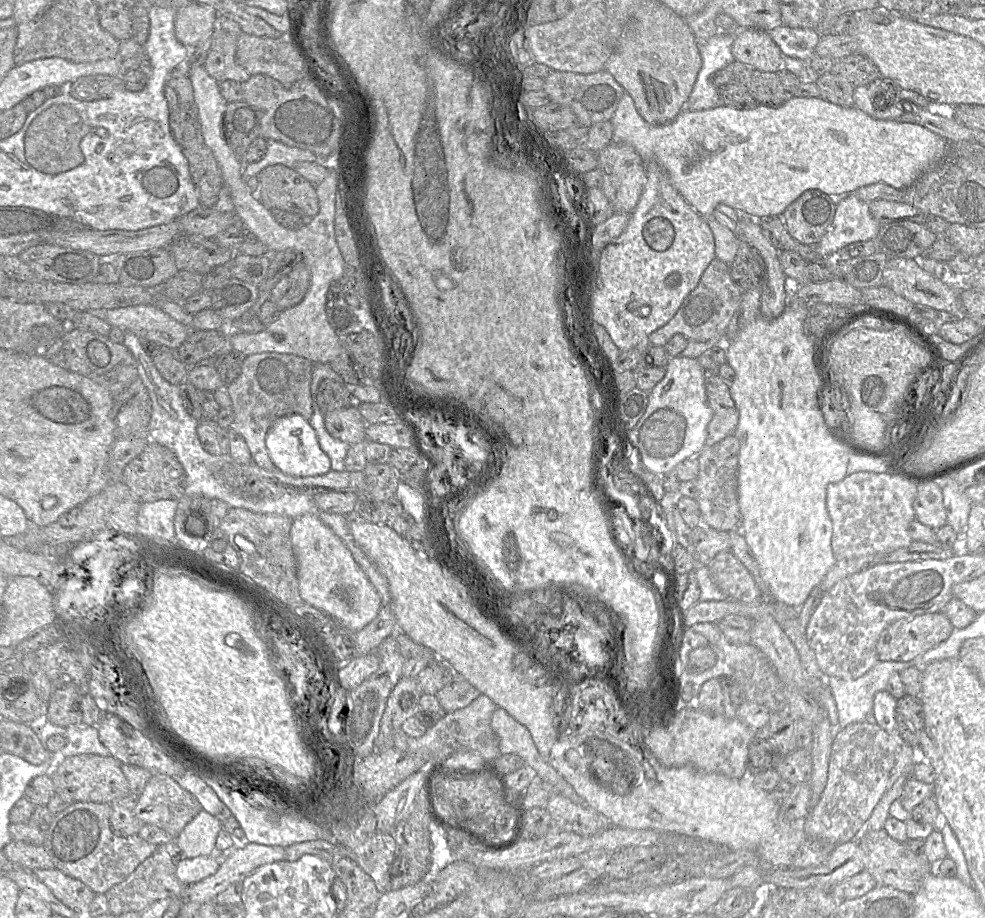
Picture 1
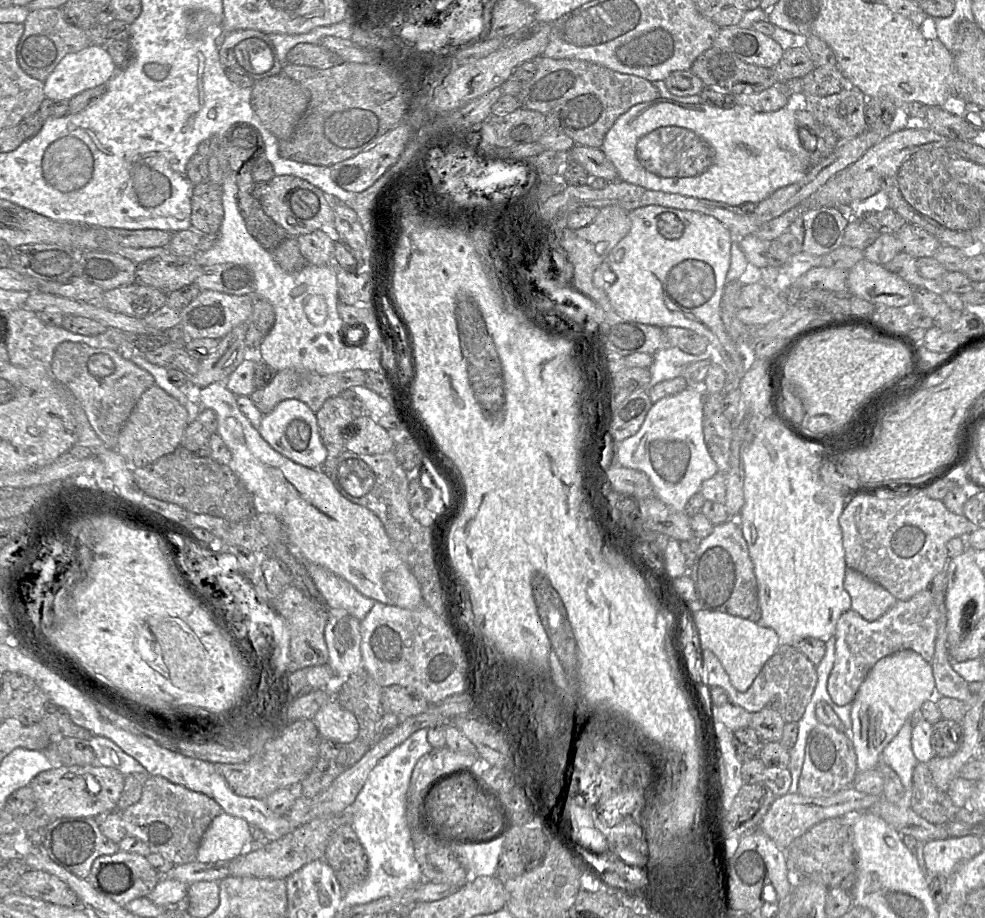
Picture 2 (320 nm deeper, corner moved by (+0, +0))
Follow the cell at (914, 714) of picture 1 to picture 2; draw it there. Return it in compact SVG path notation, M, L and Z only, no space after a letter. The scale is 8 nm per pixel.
M942 718L932 725L931 747L936 757L954 755L963 741L962 723Z

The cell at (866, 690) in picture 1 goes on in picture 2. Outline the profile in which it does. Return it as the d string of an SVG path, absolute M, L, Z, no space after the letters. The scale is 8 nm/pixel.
M920 710L915 711L881 754L882 763L896 772L904 788L909 792L909 800L911 800L913 770L918 763L912 750L912 730L922 719L924 718Z

